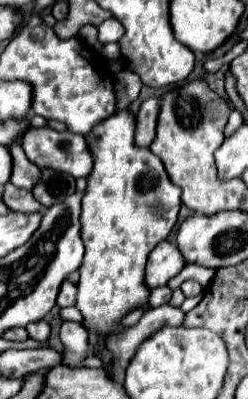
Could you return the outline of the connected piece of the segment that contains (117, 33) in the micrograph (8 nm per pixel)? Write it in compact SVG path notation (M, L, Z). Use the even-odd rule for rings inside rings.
M114 17L106 19L106 21L98 27L98 39L100 39L102 43L118 41L122 35L124 35L124 27L122 27L122 23L118 23L118 19L114 19Z

